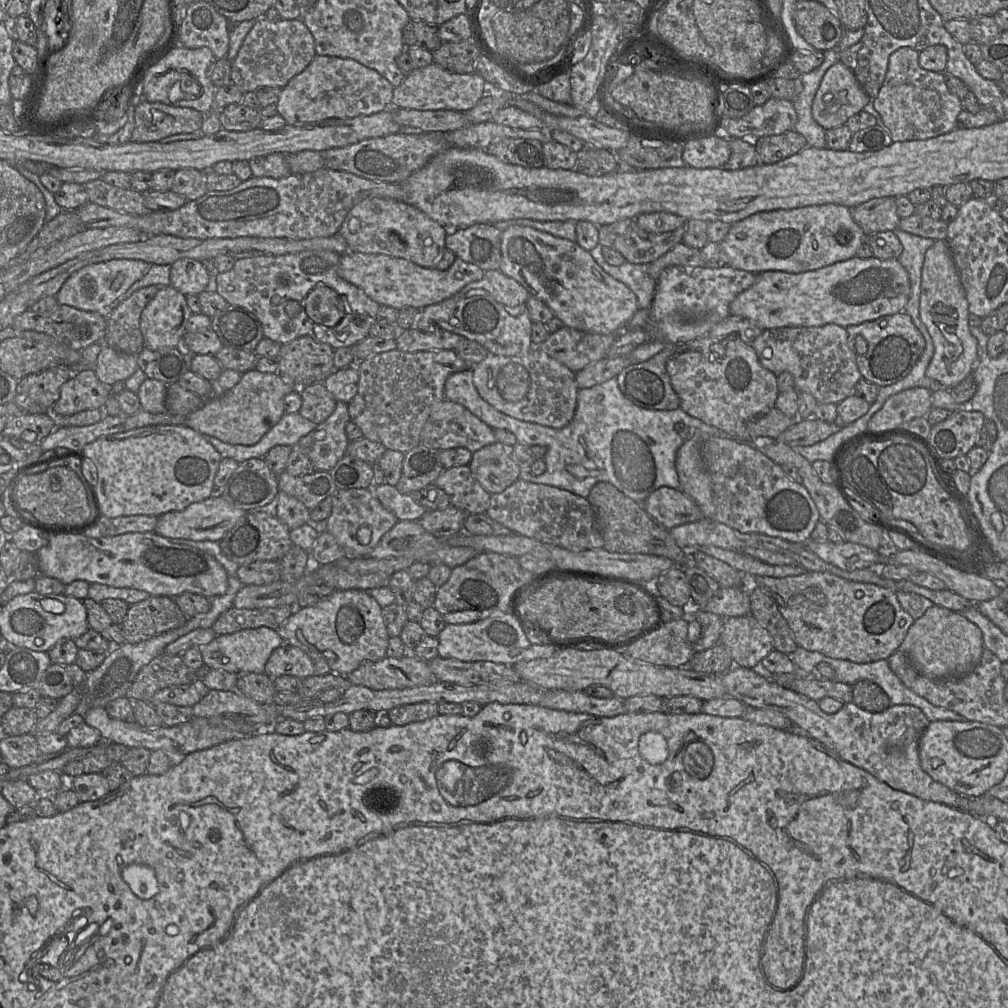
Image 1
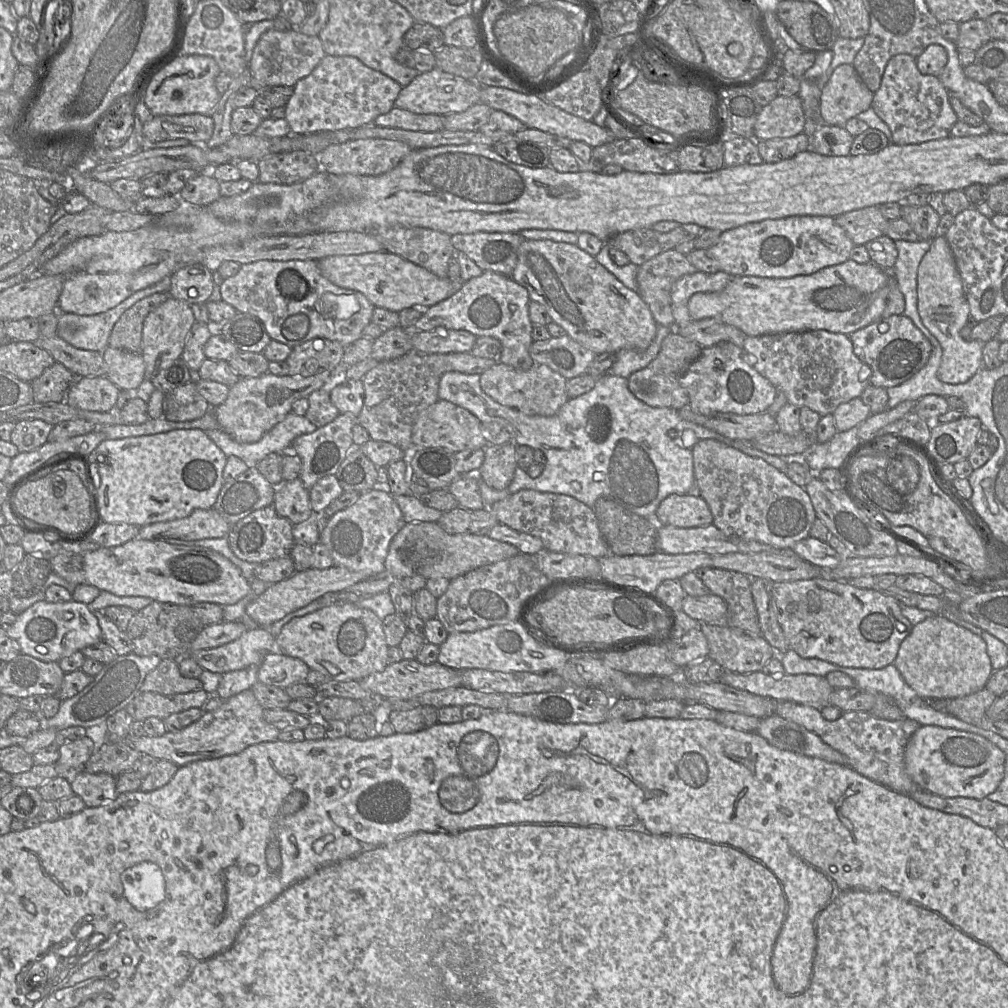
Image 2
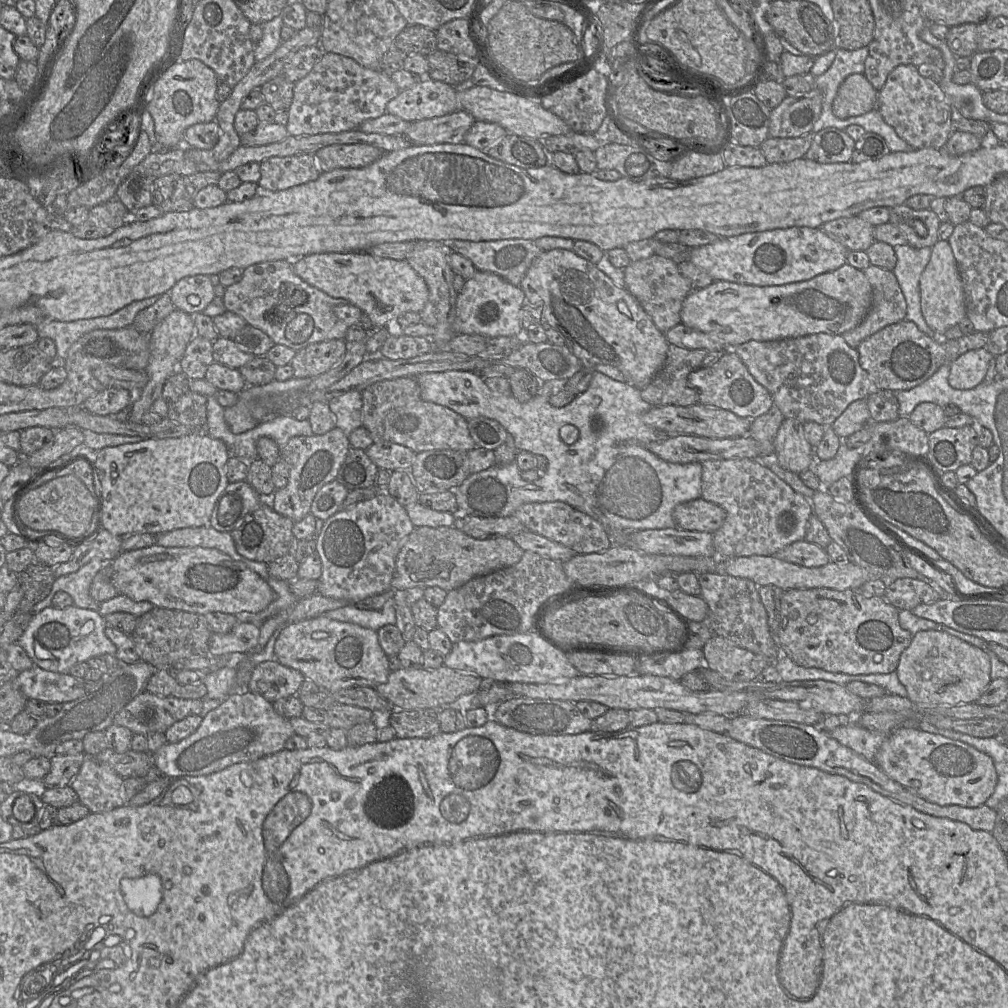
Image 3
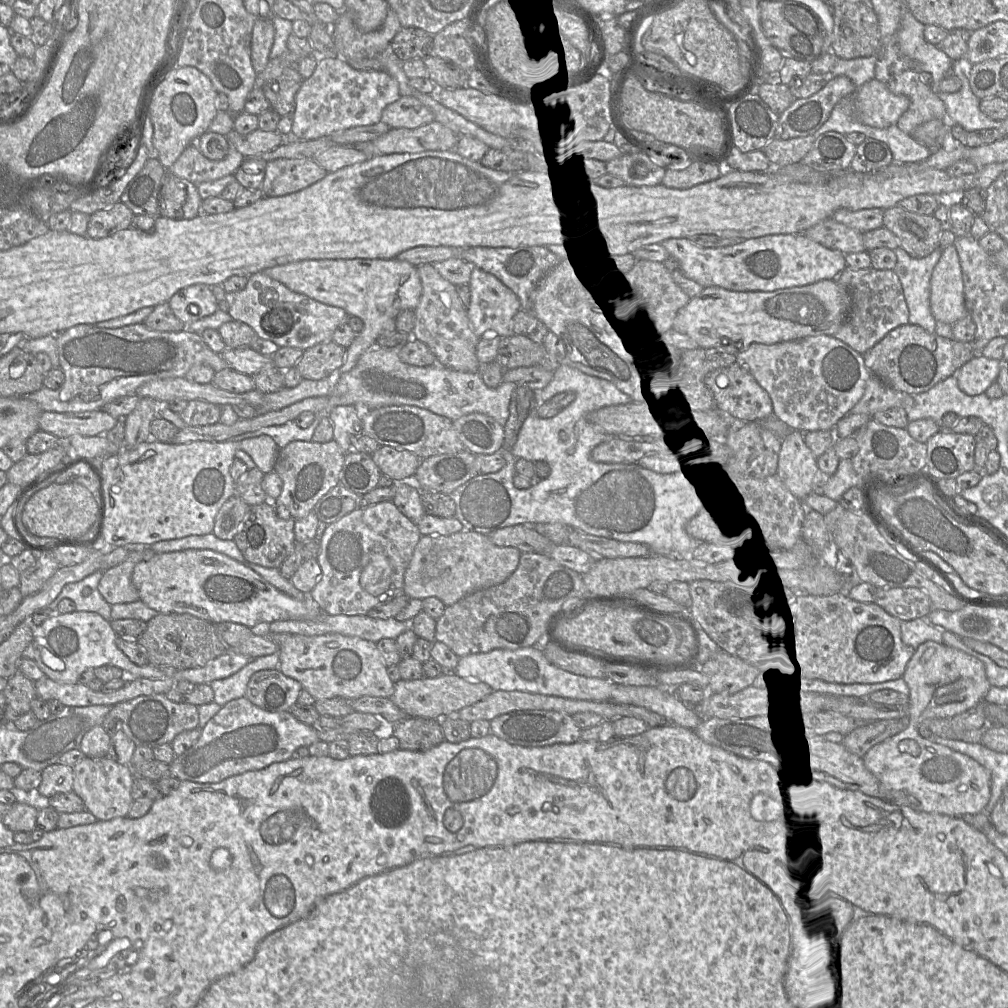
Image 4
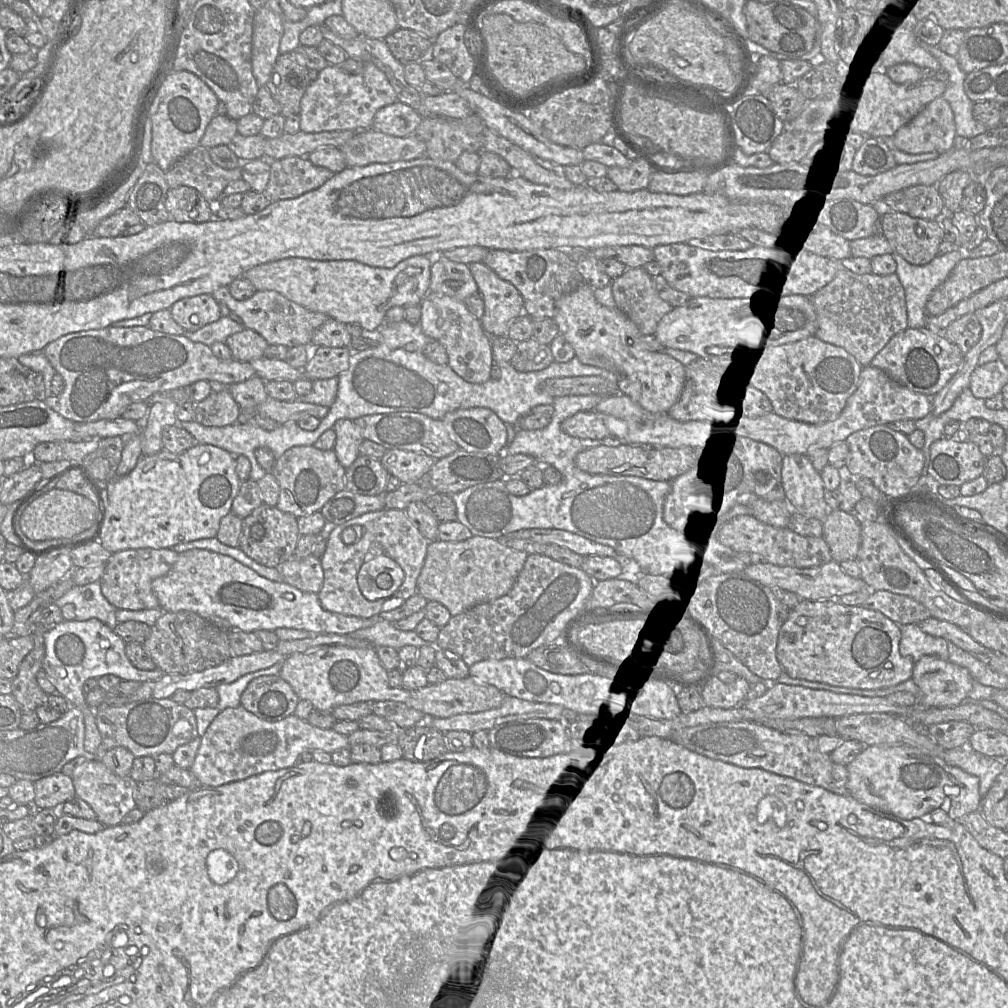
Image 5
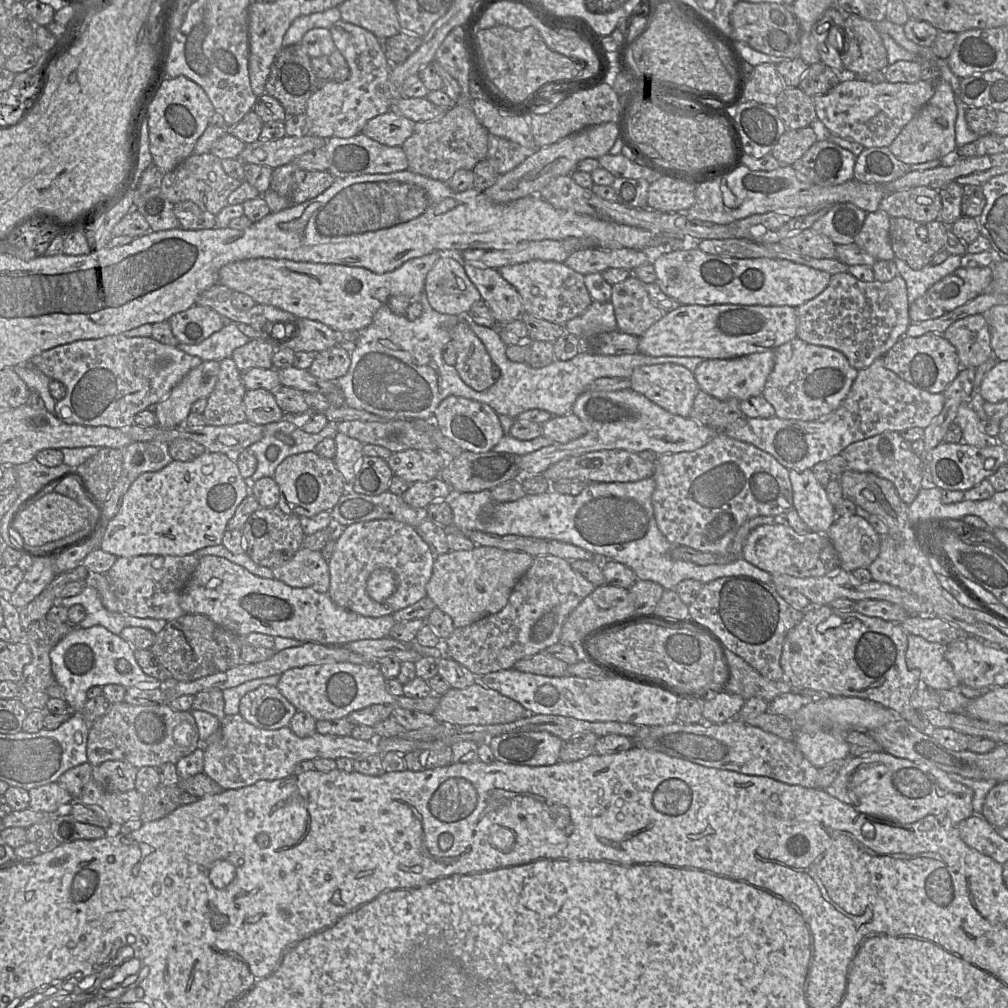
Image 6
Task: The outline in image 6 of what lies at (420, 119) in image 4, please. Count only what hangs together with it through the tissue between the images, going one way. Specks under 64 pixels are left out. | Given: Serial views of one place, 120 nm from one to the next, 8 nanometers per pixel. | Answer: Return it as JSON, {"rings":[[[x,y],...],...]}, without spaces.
{"rings":[[[389,110],[370,119],[362,133],[386,146],[402,146],[413,133],[415,123],[413,120]]]}

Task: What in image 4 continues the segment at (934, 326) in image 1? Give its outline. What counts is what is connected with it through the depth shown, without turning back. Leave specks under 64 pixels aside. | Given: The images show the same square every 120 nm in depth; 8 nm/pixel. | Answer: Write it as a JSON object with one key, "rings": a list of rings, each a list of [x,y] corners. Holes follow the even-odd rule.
{"rings":[[[955,247],[942,249],[930,279],[930,309],[937,322],[954,324],[967,315],[962,272]],[[976,355],[958,370],[958,387],[966,395],[980,395],[996,382],[999,371],[999,361]]]}

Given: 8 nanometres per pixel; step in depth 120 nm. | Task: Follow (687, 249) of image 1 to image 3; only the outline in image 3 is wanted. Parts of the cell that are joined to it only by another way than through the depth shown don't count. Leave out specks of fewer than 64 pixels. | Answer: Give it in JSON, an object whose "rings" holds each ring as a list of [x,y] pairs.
{"rings":[[[653,255],[646,259],[630,262],[624,269],[625,289],[640,303],[655,326],[665,334],[681,323],[682,304],[693,290],[689,279],[679,271],[672,259]]]}

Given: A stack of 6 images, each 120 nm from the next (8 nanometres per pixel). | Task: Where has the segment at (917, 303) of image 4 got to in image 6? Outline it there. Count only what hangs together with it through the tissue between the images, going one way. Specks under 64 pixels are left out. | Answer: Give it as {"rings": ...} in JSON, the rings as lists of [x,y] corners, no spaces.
{"rings":[[[949,255],[949,257],[940,264],[928,264],[919,270],[910,268],[903,260],[897,257],[895,257],[893,261],[898,270],[898,274],[905,281],[908,302],[912,304],[933,284],[958,269],[960,267],[961,256]]]}

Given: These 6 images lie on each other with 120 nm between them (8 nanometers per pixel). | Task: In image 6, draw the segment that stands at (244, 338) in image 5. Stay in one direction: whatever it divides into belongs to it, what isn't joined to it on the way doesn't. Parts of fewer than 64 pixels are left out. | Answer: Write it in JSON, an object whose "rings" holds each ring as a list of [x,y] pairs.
{"rings":[[[251,339],[245,345],[236,348],[231,358],[241,373],[251,368],[271,369],[274,352],[275,348],[271,341]]]}

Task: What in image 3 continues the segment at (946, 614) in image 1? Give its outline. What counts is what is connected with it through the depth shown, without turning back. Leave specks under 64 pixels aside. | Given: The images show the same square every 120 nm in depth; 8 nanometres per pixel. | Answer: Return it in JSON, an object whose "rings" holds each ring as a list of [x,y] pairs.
{"rings":[[[923,630],[913,635],[910,645],[900,655],[895,672],[907,690],[908,699],[916,706],[955,706],[976,702],[992,681],[991,663],[987,653],[940,630]]]}

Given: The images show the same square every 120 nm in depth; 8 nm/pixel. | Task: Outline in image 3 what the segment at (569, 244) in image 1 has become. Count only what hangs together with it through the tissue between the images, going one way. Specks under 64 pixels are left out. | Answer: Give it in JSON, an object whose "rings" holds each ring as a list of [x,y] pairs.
{"rings":[[[553,249],[549,251],[543,251],[529,267],[525,277],[520,284],[520,288],[525,293],[526,304],[529,304],[541,311],[544,321],[543,326],[551,327],[559,331],[564,336],[566,346],[581,361],[584,368],[592,369],[594,366],[601,364],[613,366],[622,372],[626,378],[626,383],[638,389],[642,389],[652,381],[655,375],[663,367],[669,348],[669,343],[666,340],[665,334],[655,326],[640,303],[626,289],[617,287],[614,282],[595,264],[578,256],[573,250]]]}

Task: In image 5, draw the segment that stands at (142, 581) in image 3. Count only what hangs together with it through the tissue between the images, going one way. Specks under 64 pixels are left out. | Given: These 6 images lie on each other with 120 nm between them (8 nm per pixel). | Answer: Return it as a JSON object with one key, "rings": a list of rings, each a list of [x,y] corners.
{"rings":[[[205,549],[180,553],[169,572],[153,580],[152,589],[164,612],[195,612],[225,629],[245,632],[294,628],[347,635],[371,627],[381,619],[379,615],[360,618],[329,612],[322,608],[317,593],[303,592],[284,581],[269,580],[230,556]]]}

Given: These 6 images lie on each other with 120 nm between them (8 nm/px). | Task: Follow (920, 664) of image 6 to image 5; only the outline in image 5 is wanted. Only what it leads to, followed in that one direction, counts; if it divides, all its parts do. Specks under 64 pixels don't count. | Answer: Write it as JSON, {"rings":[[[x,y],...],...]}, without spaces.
{"rings":[[[916,623],[900,625],[900,630],[900,654],[911,657],[914,664],[924,655],[935,655],[942,660],[949,660],[946,639],[923,632]]]}

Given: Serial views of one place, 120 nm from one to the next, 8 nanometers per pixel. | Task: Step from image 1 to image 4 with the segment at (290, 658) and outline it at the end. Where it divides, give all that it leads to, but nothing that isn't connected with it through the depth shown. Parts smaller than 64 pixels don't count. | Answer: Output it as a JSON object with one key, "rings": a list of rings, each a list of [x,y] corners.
{"rings":[[[278,664],[276,668],[255,672],[248,682],[245,697],[254,705],[266,711],[284,712],[289,711],[290,707],[297,703],[301,690],[301,684],[298,681],[284,675],[279,670]]]}

